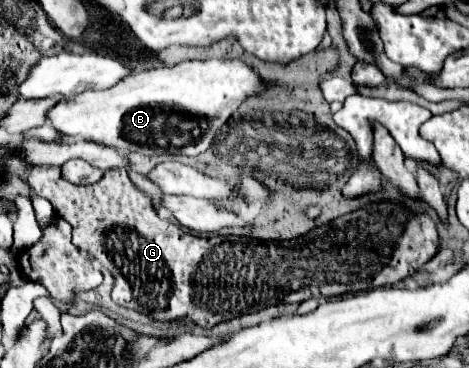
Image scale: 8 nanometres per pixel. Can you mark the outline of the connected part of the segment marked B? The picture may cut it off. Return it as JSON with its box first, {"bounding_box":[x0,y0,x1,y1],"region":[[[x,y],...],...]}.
{"bounding_box":[49,58,275,156],"region":[[[211,58],[211,60],[187,60],[171,68],[157,68],[147,72],[135,72],[121,80],[117,86],[109,90],[91,90],[85,94],[77,94],[69,100],[61,100],[55,108],[49,110],[49,122],[69,138],[77,140],[93,140],[97,144],[113,146],[125,152],[139,152],[145,156],[159,154],[183,154],[183,156],[199,156],[215,142],[215,136],[227,124],[231,114],[253,96],[259,96],[267,86],[275,82],[263,80],[247,62],[231,58]]]}

